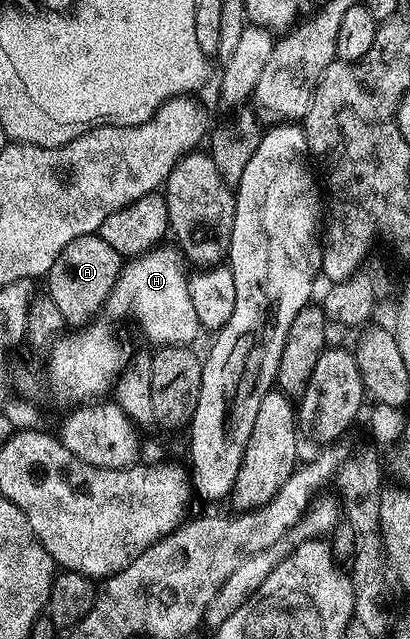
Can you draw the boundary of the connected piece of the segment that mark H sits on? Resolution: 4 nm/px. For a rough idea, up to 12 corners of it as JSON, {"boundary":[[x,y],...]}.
{"boundary":[[155,247],[127,260],[104,313],[151,346],[200,334],[187,262]]}

